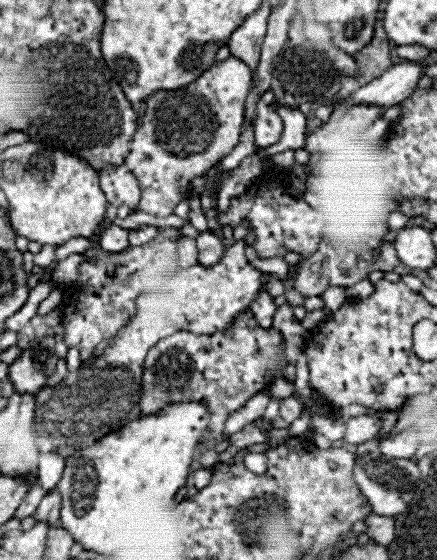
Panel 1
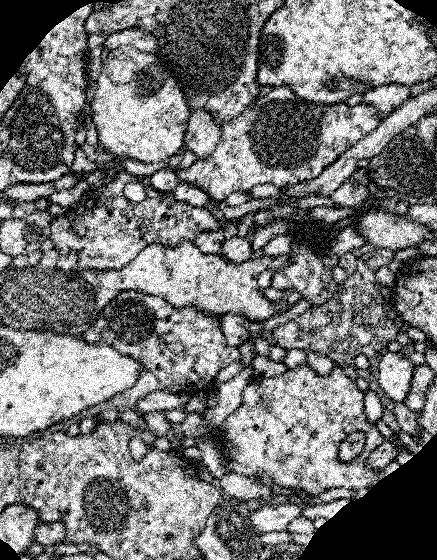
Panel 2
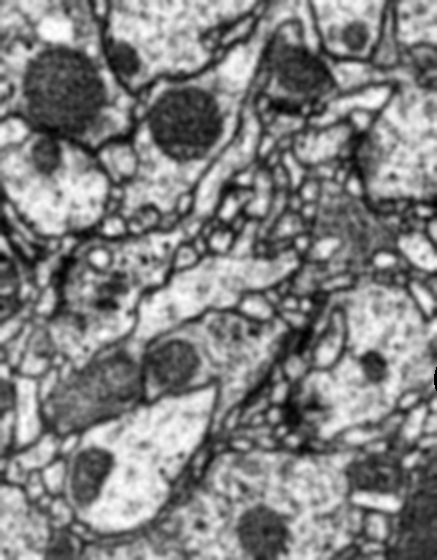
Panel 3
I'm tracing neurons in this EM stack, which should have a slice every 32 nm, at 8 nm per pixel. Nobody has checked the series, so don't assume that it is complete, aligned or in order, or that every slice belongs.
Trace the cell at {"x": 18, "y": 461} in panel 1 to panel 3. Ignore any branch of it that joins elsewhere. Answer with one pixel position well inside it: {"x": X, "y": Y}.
{"x": 29, "y": 424}

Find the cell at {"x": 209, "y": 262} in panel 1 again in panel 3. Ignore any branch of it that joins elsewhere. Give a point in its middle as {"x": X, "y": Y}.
{"x": 222, "y": 238}

